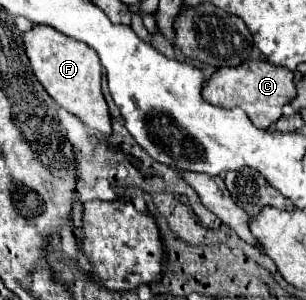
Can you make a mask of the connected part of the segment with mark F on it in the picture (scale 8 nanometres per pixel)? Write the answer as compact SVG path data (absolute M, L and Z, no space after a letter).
M35 25L31 31L27 31L23 35L23 43L35 77L45 87L45 91L59 103L59 107L67 109L85 125L101 131L103 135L111 135L111 115L101 93L103 67L97 53L89 45L65 37L63 33L45 25Z

